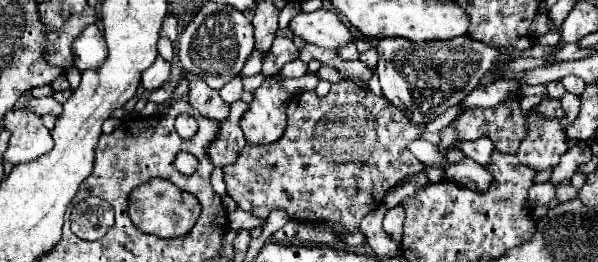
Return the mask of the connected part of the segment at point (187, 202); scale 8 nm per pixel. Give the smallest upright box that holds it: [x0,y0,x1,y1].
[128,179,200,237]

